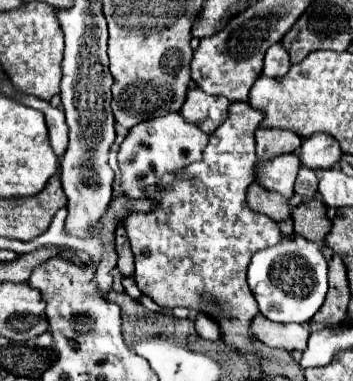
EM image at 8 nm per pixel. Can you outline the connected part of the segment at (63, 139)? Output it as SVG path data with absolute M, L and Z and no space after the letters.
M32 95L18 97L18 101L44 113L46 125L48 125L48 131L50 131L50 145L52 145L54 153L62 159L64 157L64 149L68 147L68 125L64 121L64 111L60 107L54 107L50 101L36 99Z

